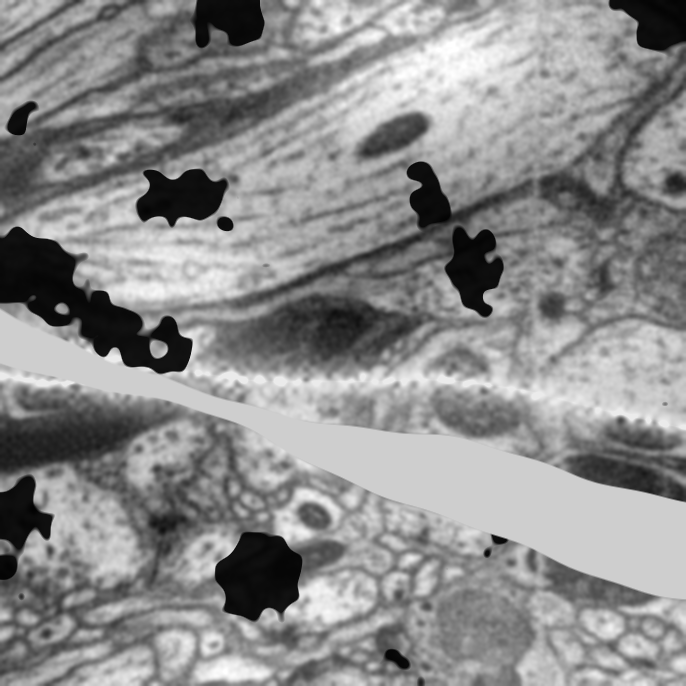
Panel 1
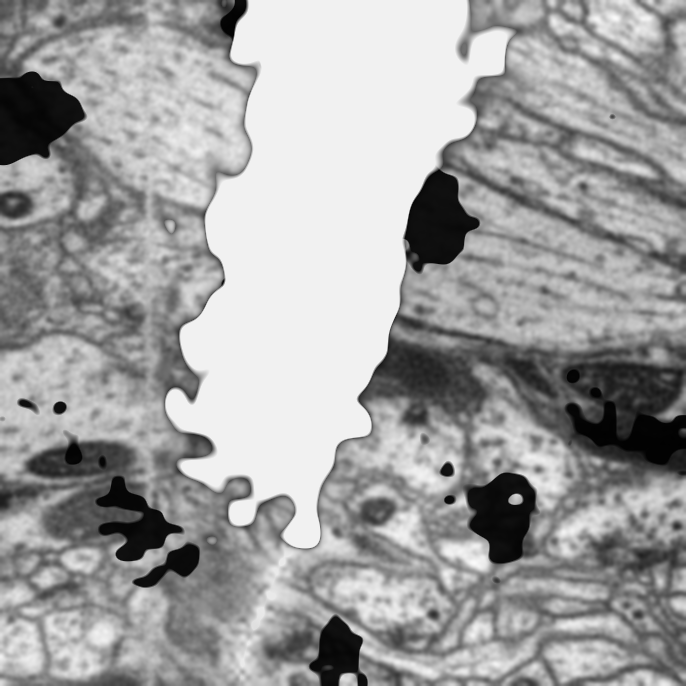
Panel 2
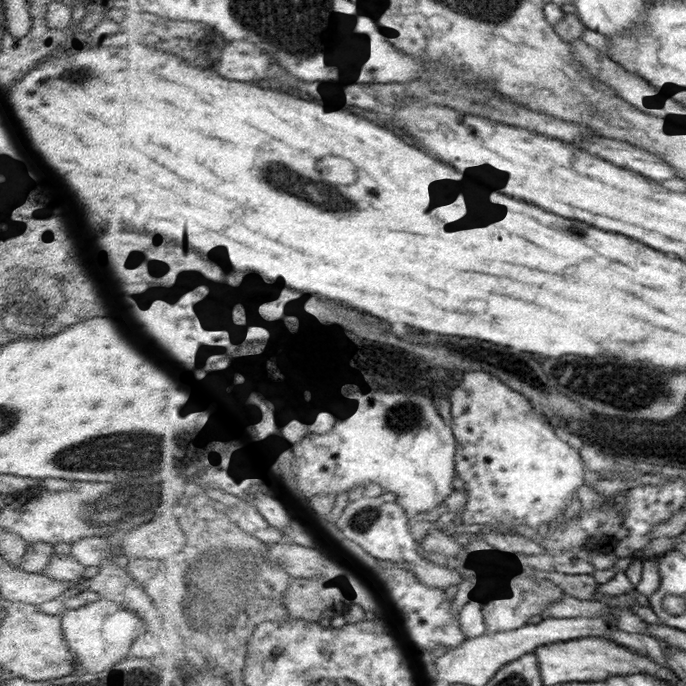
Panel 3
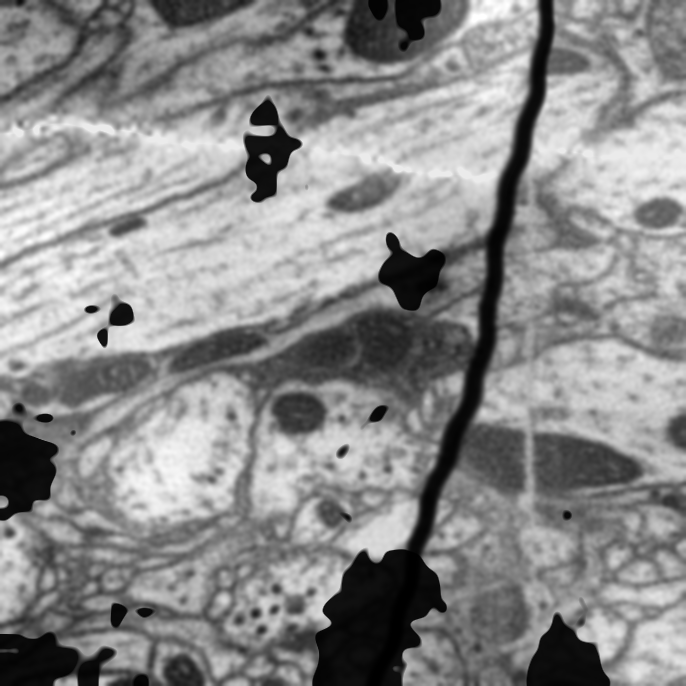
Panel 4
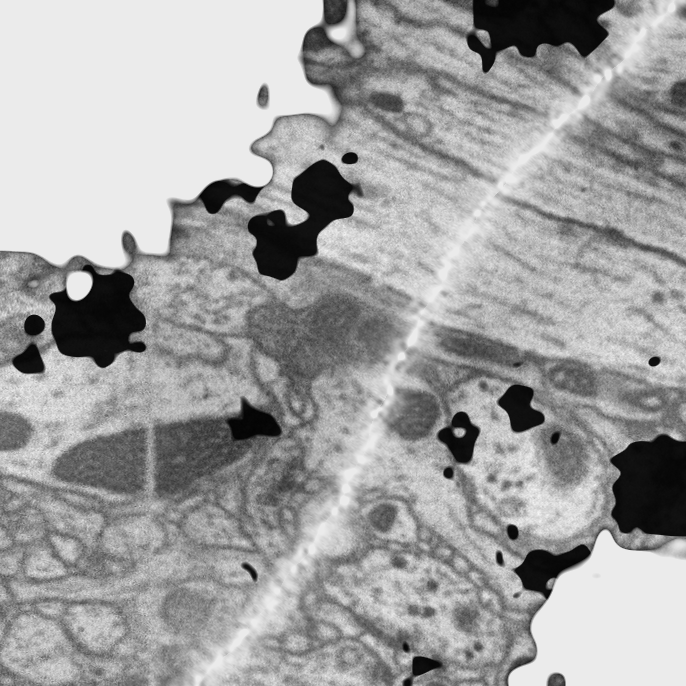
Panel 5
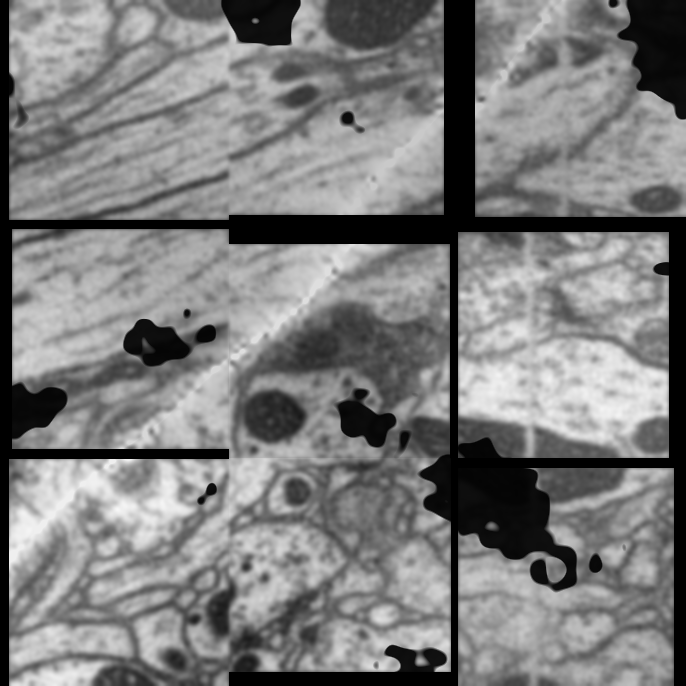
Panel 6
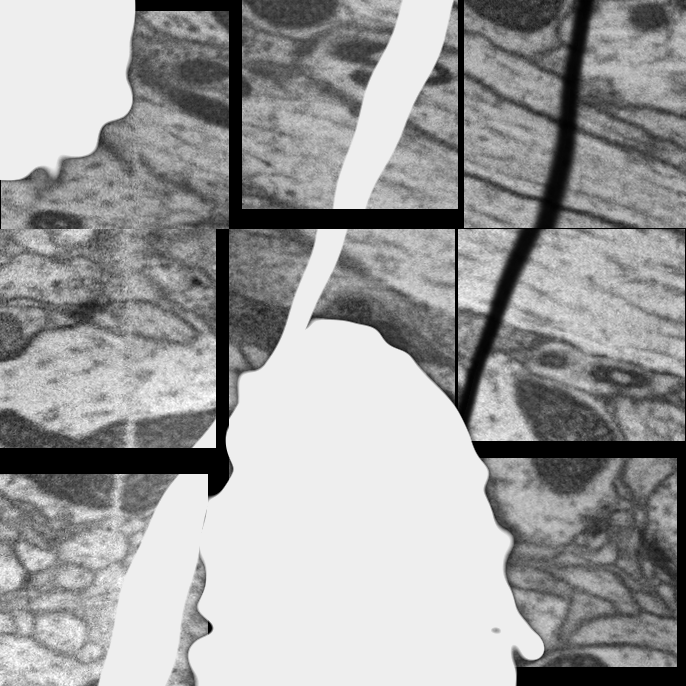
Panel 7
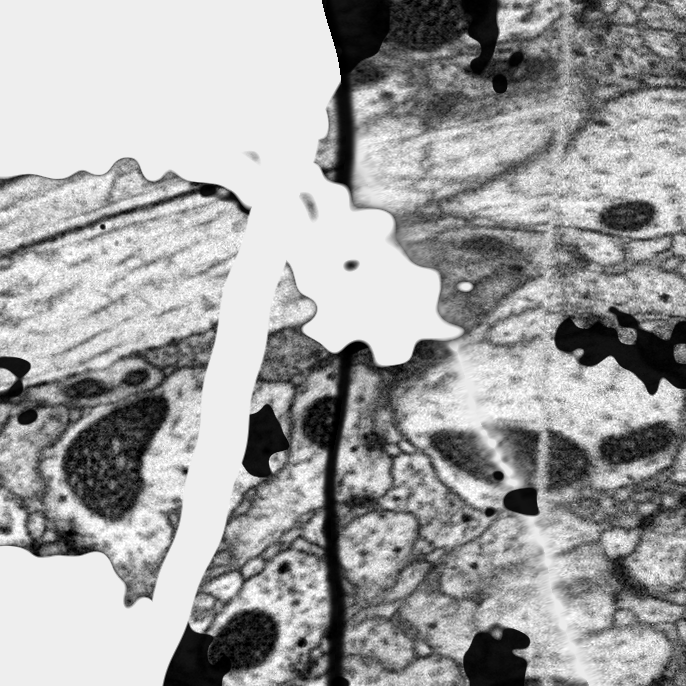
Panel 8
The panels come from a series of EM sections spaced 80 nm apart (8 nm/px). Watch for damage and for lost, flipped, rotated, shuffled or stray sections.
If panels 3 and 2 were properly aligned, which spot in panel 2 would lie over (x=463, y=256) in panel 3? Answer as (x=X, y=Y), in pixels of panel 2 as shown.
(x=471, y=256)

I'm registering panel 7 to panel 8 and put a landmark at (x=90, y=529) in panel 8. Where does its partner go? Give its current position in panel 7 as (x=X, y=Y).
(x=586, y=513)

